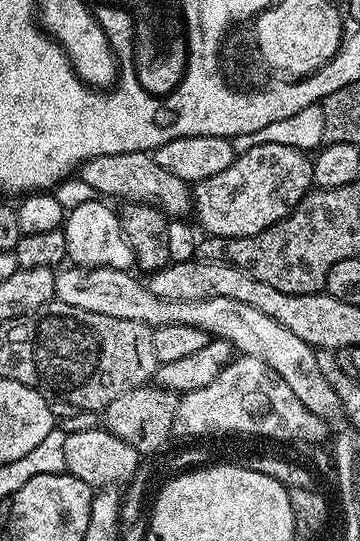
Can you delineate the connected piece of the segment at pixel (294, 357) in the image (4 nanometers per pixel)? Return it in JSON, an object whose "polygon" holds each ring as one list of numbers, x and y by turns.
{"polygon":[[67,265,55,271,55,299,65,305,73,305,73,309,85,309,89,313,105,313,109,317,125,317,125,321,141,321,146,327,152,329,165,325,185,325,186,327,205,329,208,336,229,340,239,355,252,355,265,361,265,365,269,365,269,369,278,373,285,382,289,382,290,379,317,379,315,383,319,383,315,366,317,365,317,369,325,369,325,367,320,356,317,356,316,348,301,341,301,337,297,337,297,333,289,333,289,329,285,329,285,325,281,325,277,321,273,321,273,317,269,317,269,313,261,313,261,309,253,309,253,305,245,305,243,301,233,301,227,297,202,299,197,302,169,301,154,295,144,280,142,283,133,276,131,271,122,271,121,269]]}

